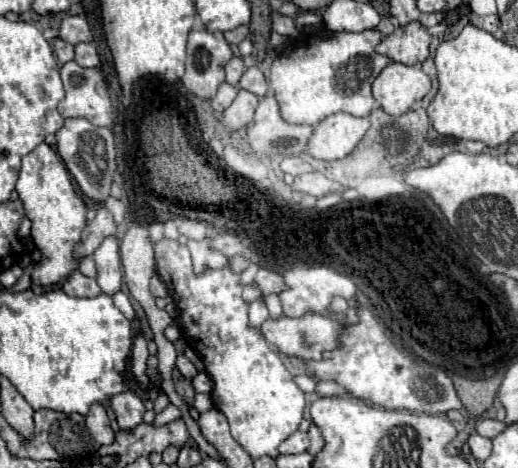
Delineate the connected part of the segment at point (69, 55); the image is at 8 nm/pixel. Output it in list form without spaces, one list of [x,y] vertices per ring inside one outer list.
[[[55,38],[55,42],[53,42],[53,50],[55,50],[55,54],[57,54],[57,58],[59,58],[61,64],[73,60],[73,56],[75,56],[73,46],[71,46],[71,44],[65,44],[65,40],[61,40],[61,38]]]

